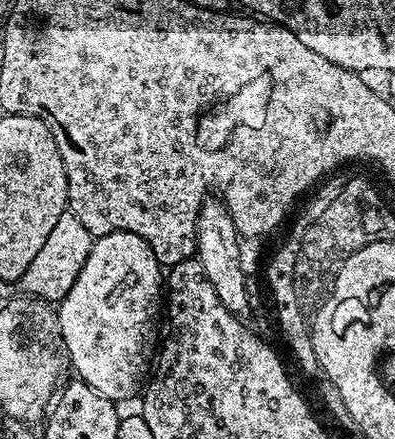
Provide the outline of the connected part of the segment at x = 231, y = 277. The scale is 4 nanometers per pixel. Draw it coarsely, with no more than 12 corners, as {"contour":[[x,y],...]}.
{"contour":[[224,201],[197,216],[195,260],[219,303],[250,316],[250,283]]}

